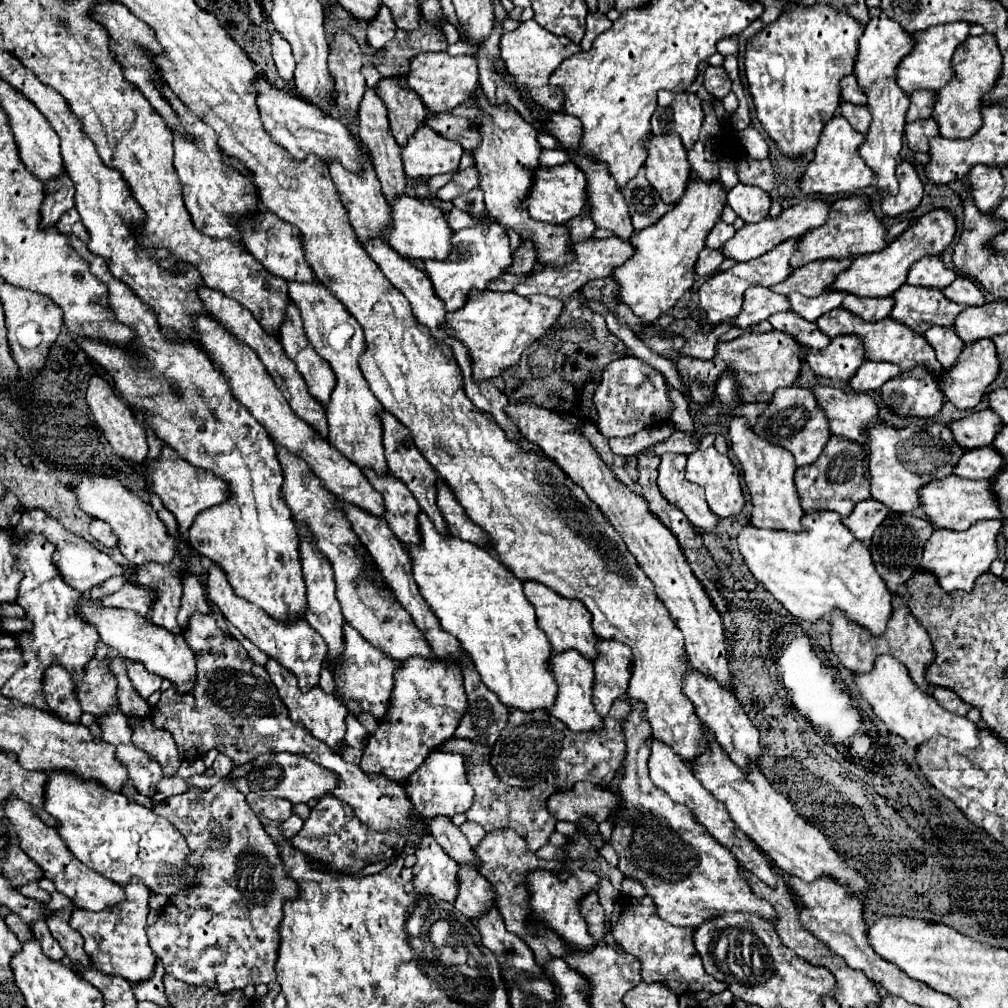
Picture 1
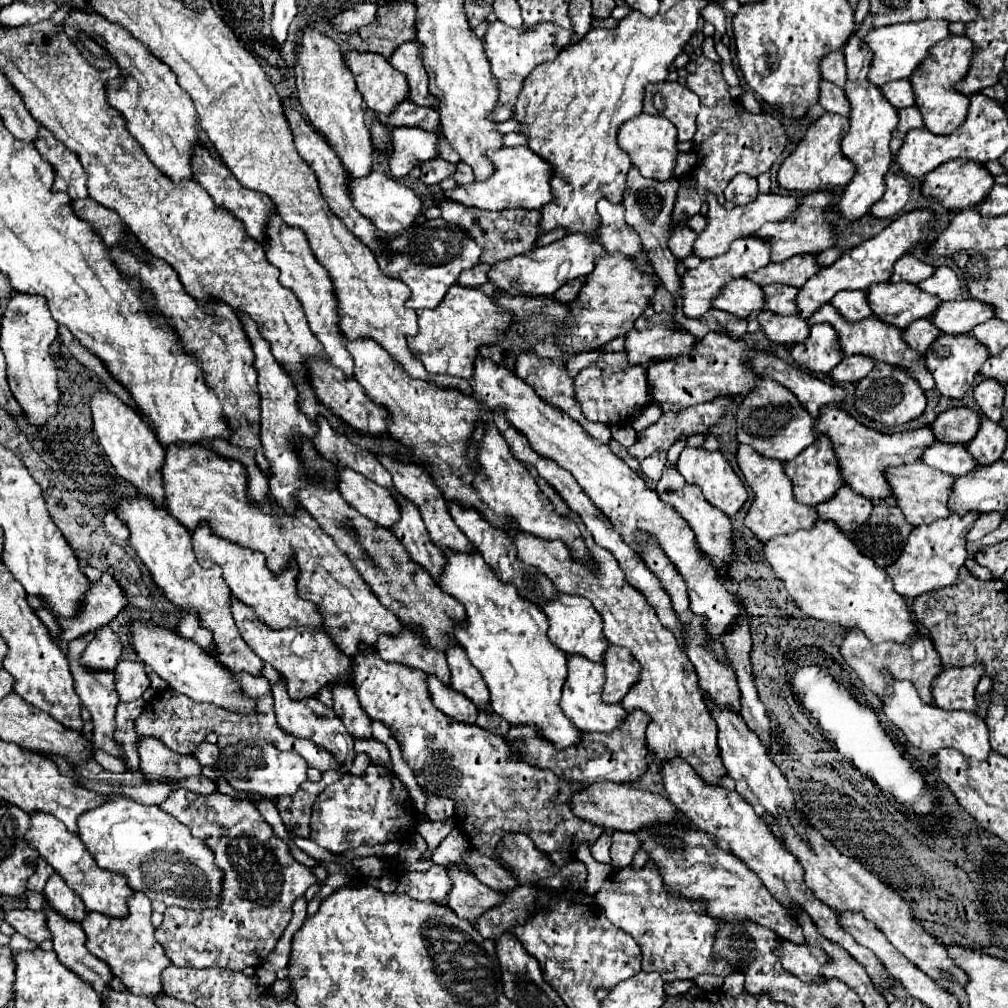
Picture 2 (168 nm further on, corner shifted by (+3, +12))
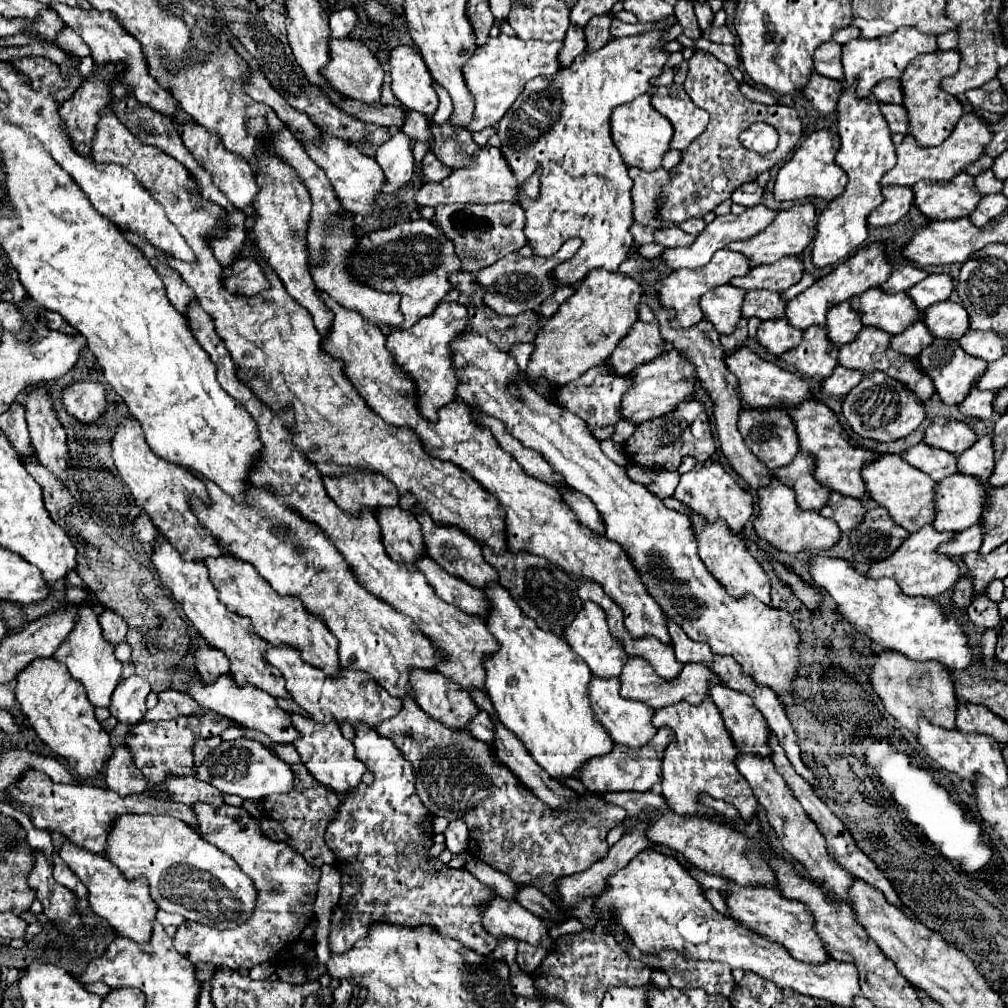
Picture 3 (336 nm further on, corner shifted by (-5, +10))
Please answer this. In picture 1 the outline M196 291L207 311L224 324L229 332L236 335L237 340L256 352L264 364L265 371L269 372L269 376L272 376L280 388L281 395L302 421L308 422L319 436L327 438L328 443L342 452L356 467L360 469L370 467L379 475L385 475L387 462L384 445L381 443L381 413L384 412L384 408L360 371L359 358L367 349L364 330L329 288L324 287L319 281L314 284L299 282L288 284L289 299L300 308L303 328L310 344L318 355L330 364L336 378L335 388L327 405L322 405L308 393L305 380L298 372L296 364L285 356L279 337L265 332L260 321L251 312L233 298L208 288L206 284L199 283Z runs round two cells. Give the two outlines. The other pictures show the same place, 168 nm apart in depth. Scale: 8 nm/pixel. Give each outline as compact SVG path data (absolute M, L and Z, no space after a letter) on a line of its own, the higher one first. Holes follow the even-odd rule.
M319 281L314 284L289 282L288 292L289 299L300 308L303 328L310 344L330 364L336 378L330 401L325 405L328 443L342 452L356 467L370 467L379 475L385 475L387 462L381 443L381 413L384 408L360 371L359 358L367 349L361 324Z
M203 283L197 285L196 291L200 300L203 300L207 311L212 313L212 316L217 318L220 323L224 324L224 327L228 328L229 332L236 335L237 340L240 340L241 343L246 344L249 348L252 348L252 351L256 352L261 363L264 364L265 371L268 371L269 376L272 376L277 387L280 388L281 395L284 396L284 399L287 400L288 404L292 407L292 411L294 411L302 421L308 422L308 424L314 428L314 431L319 433L319 436L327 438L329 427L327 424L325 405L322 405L320 401L308 393L305 380L302 378L300 372L298 372L296 364L293 364L292 360L289 360L288 356L285 356L283 346L279 342L279 337L272 333L265 332L260 321L233 298L228 298L228 296L224 296L224 294L208 288L208 286Z

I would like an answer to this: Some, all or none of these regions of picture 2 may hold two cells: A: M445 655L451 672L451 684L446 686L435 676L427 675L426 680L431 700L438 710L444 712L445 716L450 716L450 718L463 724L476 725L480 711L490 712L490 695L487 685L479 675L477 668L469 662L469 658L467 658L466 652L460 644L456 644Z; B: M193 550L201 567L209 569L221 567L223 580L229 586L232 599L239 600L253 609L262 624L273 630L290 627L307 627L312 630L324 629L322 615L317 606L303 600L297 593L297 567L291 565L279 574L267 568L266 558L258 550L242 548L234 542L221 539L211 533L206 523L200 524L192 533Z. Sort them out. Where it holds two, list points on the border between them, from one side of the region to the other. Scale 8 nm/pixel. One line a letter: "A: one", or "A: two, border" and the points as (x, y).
A: two, border (450, 684), (454, 689), (465, 695), (480, 710)
B: one

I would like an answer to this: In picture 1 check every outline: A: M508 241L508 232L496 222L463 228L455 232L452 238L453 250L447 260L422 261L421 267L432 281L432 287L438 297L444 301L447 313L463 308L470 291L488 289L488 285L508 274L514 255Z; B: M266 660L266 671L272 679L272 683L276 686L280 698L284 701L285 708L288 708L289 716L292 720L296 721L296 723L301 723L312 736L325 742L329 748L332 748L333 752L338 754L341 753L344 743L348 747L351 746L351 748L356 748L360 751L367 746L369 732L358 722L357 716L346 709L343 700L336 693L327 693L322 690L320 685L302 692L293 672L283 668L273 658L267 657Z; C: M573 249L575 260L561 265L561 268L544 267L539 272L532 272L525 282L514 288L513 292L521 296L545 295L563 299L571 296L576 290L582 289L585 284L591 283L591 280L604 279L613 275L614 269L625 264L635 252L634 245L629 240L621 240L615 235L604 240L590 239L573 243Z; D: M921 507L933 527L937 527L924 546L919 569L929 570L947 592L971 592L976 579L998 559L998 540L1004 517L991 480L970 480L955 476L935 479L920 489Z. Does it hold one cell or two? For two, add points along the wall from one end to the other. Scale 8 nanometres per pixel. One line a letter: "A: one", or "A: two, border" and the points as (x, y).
A: one
B: two, border (349, 712), (344, 718), (346, 728), (344, 742)
C: one
D: two, border (1003, 519), (980, 519), (963, 530), (953, 530), (945, 527), (937, 528)

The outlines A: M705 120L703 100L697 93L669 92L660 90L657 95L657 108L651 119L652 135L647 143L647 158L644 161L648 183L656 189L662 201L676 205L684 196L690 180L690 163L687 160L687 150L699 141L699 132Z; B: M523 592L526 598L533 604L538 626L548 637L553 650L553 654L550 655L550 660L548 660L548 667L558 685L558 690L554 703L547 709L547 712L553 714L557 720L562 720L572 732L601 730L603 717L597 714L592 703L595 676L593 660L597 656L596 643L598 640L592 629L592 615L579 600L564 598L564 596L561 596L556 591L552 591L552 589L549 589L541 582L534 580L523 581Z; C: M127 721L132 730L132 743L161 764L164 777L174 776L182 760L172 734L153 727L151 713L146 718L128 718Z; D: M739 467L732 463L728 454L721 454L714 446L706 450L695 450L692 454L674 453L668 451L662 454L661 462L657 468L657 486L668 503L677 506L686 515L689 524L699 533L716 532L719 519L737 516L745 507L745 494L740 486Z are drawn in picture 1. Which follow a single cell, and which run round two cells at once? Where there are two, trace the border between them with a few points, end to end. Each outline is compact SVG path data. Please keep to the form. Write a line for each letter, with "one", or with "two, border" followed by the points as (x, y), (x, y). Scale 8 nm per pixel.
A: two, border (652, 135), (674, 132), (681, 139), (681, 143), (686, 150)
B: two, border (553, 653), (573, 648), (592, 661)
C: one
D: two, border (688, 455), (684, 466), (685, 477), (704, 490), (707, 506), (719, 518)

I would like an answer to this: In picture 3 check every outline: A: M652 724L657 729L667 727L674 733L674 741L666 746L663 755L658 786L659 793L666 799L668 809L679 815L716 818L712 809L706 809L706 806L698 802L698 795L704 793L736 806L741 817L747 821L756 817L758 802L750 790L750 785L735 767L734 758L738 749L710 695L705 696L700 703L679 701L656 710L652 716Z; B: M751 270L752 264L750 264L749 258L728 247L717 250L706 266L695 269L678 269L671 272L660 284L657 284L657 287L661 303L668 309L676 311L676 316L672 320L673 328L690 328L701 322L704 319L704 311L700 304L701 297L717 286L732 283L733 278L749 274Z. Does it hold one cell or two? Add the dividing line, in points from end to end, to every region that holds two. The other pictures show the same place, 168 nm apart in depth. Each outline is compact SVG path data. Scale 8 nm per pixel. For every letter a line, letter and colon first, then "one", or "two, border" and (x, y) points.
A: one
B: one

